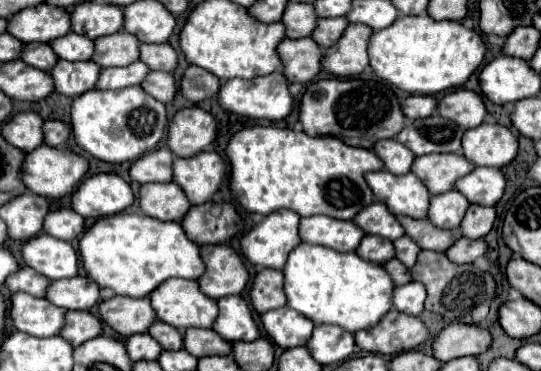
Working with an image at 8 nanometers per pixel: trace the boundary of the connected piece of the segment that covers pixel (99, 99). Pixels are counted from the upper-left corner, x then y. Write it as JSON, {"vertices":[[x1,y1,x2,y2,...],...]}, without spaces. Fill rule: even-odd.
{"vertices":[[138,86,124,90,88,90,72,102,72,132,76,142,94,158,122,164,134,162,158,146,168,130,166,106]]}

